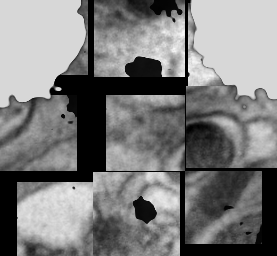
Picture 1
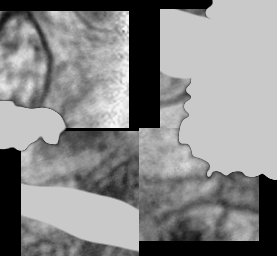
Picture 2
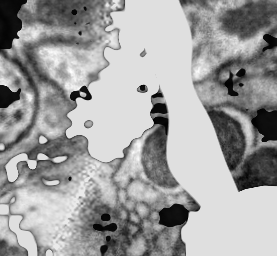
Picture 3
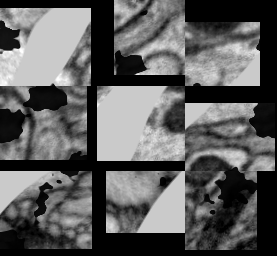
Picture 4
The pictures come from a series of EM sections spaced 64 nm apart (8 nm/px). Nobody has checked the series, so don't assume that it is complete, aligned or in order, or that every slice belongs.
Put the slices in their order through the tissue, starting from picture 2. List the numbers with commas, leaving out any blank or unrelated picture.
2, 4, 1, 3

